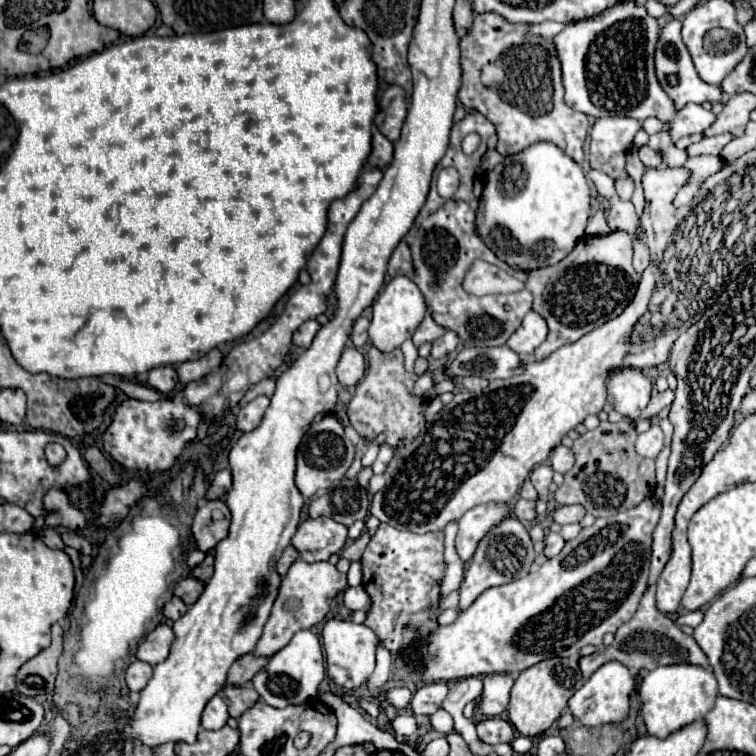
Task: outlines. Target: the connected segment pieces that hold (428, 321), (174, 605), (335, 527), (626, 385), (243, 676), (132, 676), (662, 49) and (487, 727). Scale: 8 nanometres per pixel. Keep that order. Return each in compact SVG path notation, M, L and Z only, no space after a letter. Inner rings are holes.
M425 316L423 322L419 324L419 328L413 334L413 344L415 344L415 348L419 348L421 344L433 342L433 340L437 340L443 334L445 334L445 330L439 324L435 324L435 320L431 316Z
M173 596L173 598L165 604L165 608L163 608L165 618L171 618L171 620L181 618L185 612L187 612L187 606L185 606L185 602L183 602L179 596Z
M309 518L305 520L291 544L297 548L299 556L305 562L323 562L329 560L331 554L337 554L343 550L347 540L347 526L333 522L331 518Z
M619 370L613 374L611 386L607 388L607 400L617 412L637 422L641 412L651 400L651 380L639 370Z
M253 654L239 658L229 670L227 686L239 686L239 688L247 686L253 680L253 676L265 668L265 664L267 664L265 658L255 658Z
M141 660L133 662L129 668L127 668L127 686L131 692L139 692L147 686L147 682L151 680L151 674L153 674L153 668Z
M671 20L661 28L657 50L655 50L655 68L657 68L657 78L663 86L663 90L671 96L671 100L677 106L685 106L689 102L695 102L695 104L711 102L713 104L713 102L721 102L721 98L723 98L723 92L719 86L711 86L699 78L699 74L693 66L693 60L689 56L689 50L681 40L681 22L679 20Z
M491 716L481 722L477 722L477 734L483 742L487 744L501 744L501 742L511 742L515 738L513 726L503 720L501 716Z

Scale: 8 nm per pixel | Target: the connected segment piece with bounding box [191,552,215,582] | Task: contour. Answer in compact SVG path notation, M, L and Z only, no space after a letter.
M207 552L203 564L199 564L197 568L193 568L193 574L191 576L197 578L197 580L201 580L201 582L207 582L211 578L211 574L213 574L213 562L215 562L213 552Z

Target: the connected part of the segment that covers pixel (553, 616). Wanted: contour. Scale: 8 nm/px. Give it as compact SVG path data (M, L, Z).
M649 494L641 504L625 512L609 518L597 518L593 526L583 528L577 538L569 540L555 558L549 558L525 578L485 590L467 610L459 614L455 624L439 626L435 634L419 646L425 664L421 678L425 682L437 682L493 672L515 674L553 656L575 656L587 644L601 648L607 632L615 632L621 624L635 616L641 596L647 590L651 542L659 518L661 500L655 502L655 494Z

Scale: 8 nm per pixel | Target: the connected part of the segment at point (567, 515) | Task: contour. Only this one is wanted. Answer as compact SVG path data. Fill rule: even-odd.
M575 504L575 506L559 506L555 512L553 512L553 520L557 524L573 524L573 522L581 522L585 516L585 508Z

